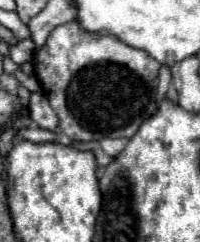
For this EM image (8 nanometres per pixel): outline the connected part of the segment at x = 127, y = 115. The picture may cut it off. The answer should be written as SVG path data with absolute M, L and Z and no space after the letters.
M73 20L69 22L69 32L51 32L45 46L35 52L33 58L35 76L39 78L51 108L59 116L59 128L71 140L97 140L99 136L109 138L131 138L141 122L155 112L155 92L157 92L157 74L161 64L151 58L145 50L131 48L119 42L113 36L87 34Z

